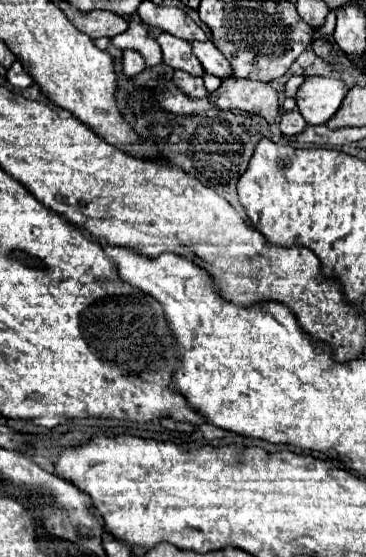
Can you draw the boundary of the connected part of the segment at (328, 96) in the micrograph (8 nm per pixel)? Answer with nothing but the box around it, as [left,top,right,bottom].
[296,77,348,125]

